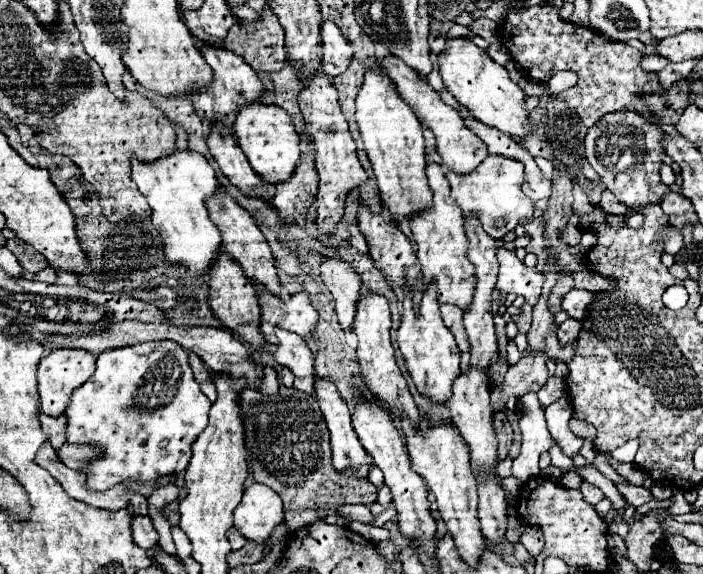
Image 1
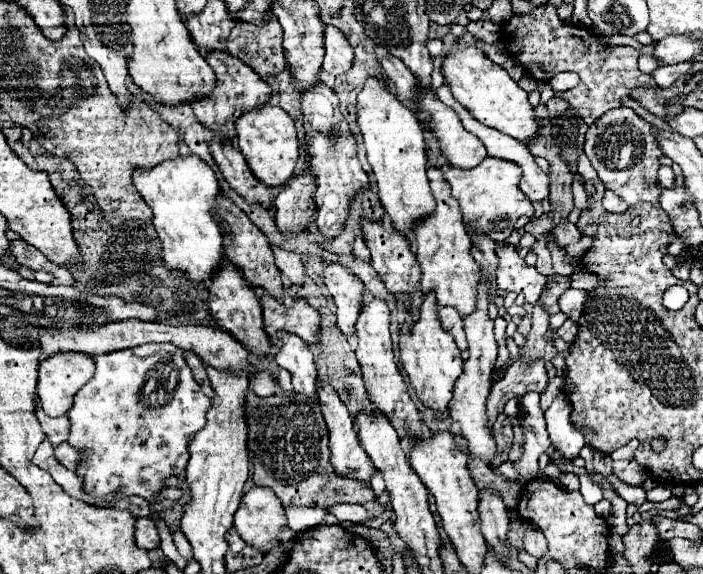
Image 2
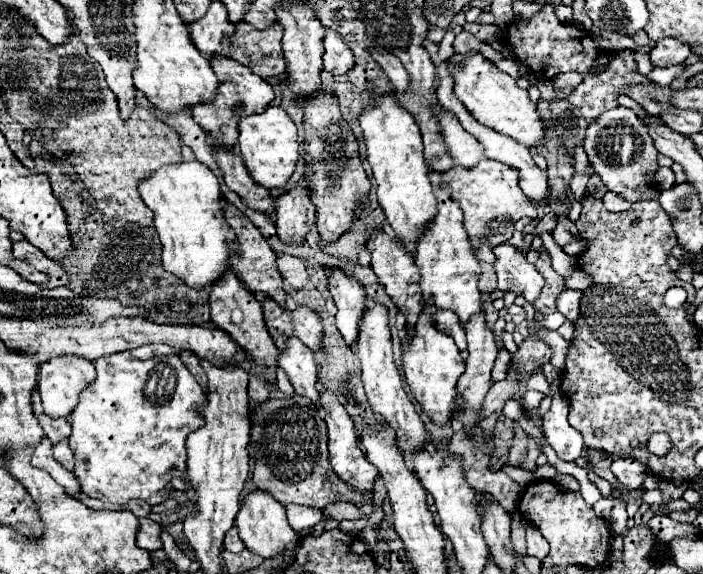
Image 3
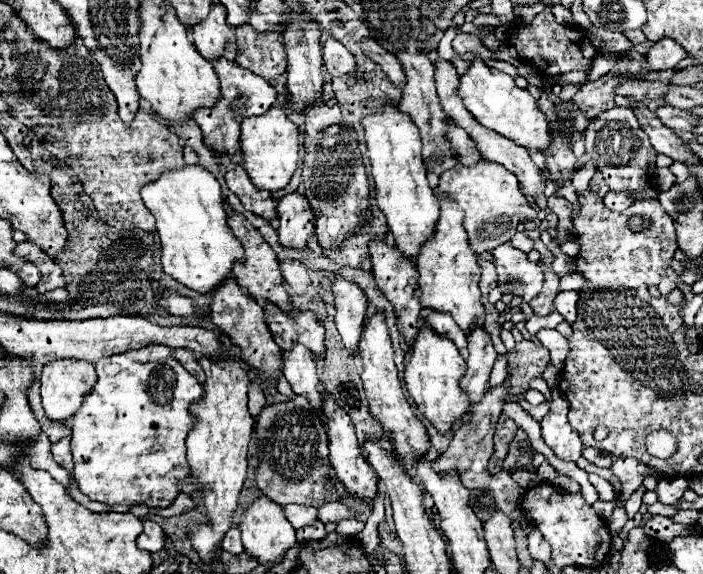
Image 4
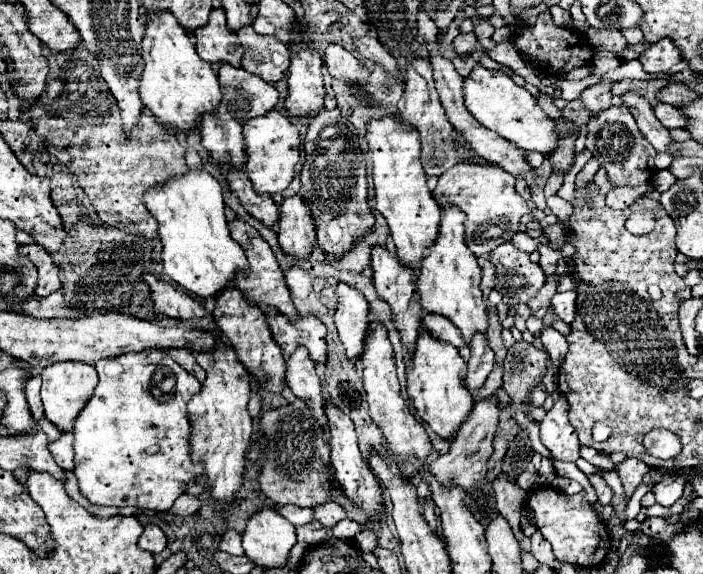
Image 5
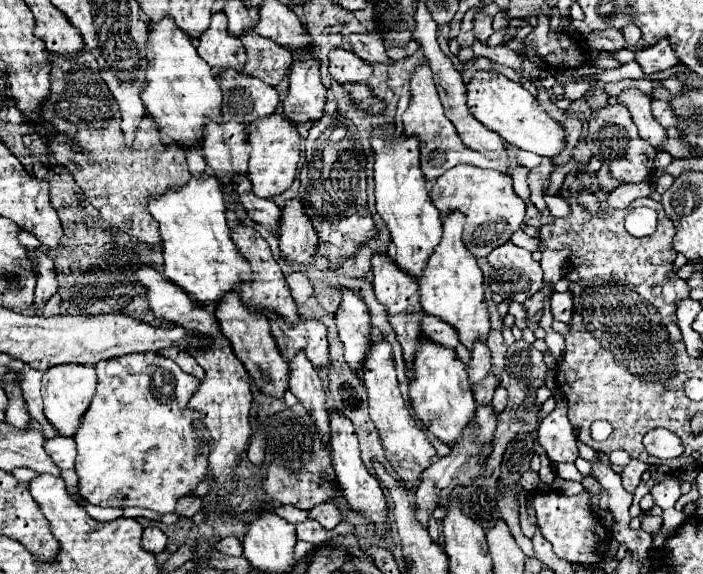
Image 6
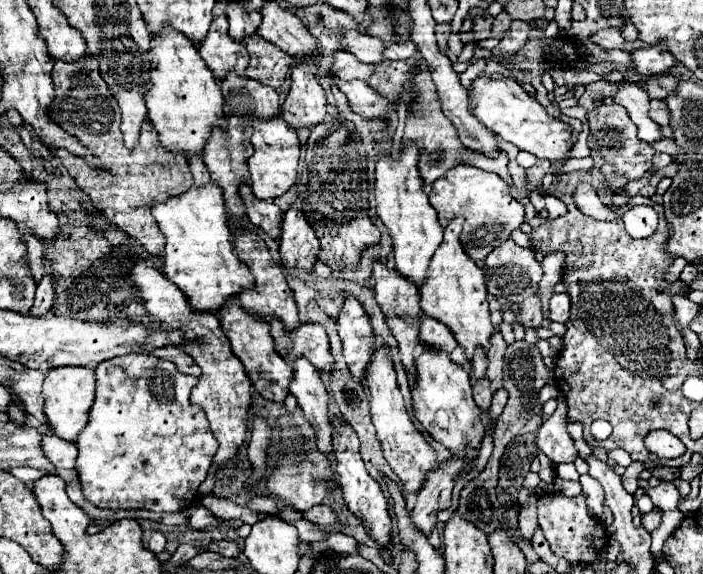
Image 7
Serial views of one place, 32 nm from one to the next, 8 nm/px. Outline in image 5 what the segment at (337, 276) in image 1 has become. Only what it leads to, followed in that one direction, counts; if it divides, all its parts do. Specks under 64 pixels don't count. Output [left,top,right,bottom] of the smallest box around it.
[334,284,370,362]

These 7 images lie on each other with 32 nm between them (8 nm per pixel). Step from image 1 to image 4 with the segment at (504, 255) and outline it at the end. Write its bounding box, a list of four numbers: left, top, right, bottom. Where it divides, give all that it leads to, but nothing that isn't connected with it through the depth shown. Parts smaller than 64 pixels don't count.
[492,242,544,302]

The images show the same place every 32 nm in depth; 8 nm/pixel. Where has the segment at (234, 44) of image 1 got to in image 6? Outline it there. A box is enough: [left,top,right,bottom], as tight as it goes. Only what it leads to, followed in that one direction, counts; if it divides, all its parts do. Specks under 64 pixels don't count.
[240,32,292,88]

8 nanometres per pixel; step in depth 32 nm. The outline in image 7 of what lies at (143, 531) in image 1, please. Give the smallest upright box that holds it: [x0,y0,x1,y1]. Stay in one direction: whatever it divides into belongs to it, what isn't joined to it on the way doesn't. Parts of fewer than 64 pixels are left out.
[142,530,166,554]

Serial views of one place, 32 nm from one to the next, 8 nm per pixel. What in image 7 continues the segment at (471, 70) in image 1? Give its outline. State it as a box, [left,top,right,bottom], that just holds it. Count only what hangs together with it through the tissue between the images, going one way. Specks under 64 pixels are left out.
[470,73,574,164]

